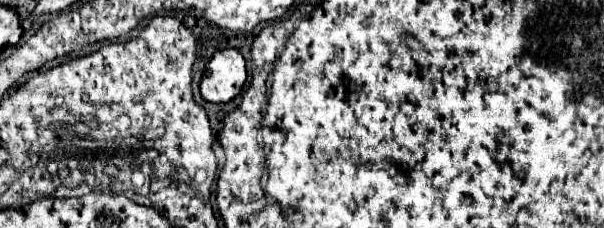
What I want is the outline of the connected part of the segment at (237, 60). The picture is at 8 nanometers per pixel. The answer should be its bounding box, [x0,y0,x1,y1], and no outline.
[201,49,247,103]

